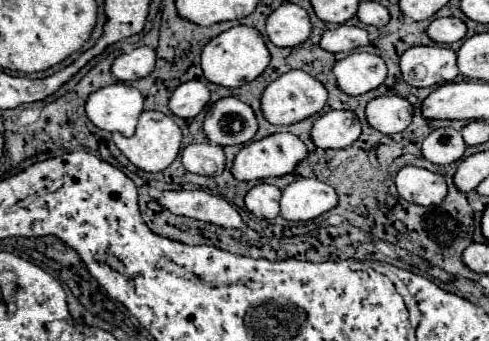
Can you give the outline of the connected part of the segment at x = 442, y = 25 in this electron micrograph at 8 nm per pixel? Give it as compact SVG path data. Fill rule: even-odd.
M436 18L426 28L426 34L438 42L438 44L452 44L458 40L464 40L466 36L466 24L460 18Z

